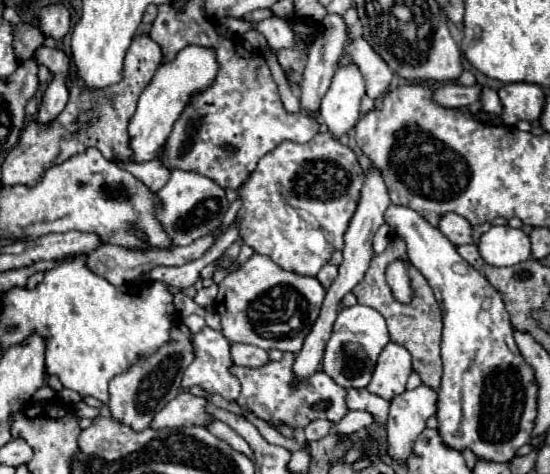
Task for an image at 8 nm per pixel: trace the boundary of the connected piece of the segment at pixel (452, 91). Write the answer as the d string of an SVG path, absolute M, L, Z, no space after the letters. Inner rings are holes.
M444 83L434 91L434 101L442 107L468 107L468 105L474 105L480 101L482 89L484 87L480 83L476 83L472 87Z

